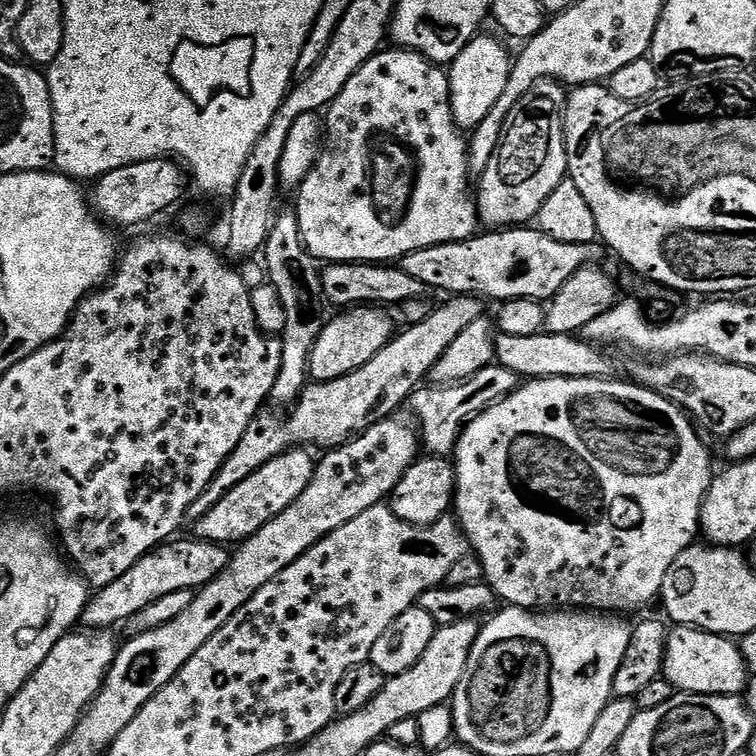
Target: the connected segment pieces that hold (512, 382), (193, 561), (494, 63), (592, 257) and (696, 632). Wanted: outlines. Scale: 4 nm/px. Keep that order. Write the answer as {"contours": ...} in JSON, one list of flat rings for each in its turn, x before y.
{"contours":[[[493,362,488,367,478,370,463,384,450,384,447,386,421,386,412,393,410,405,420,415,418,423,418,436,428,447,427,451,433,456,451,457,456,451,456,442,464,431,465,424,473,416,479,416,492,404,509,396,518,387,518,377,515,372,503,368,499,362]],[[173,538,147,552,137,564,130,566,130,570,126,570,126,574,122,574,122,578,114,578,114,582,110,582,110,586,99,589,89,599,88,604,84,607,84,615,82,624,88,630,112,630,115,624,120,624,123,620,128,620,131,616,136,616,139,612,147,610,151,604,156,604,159,600,164,600,167,596,172,596,175,592,188,592,199,590,208,584,214,578,218,578,218,574,222,574,222,570,228,565,230,552,223,544,212,544,208,540,198,540,189,538,189,540,180,540,181,538]],[[477,34,474,39,454,58,447,69,450,82,450,94,452,95,452,113,456,119,456,125,461,130,475,130,490,114,494,102,506,90,506,82,510,78,510,70,514,63,513,53,504,49,503,39,495,40,492,36]],[[508,226,503,230,484,231,471,240,455,240,414,250,400,257,398,266,410,274,410,278,418,278,425,289,437,288,452,296,479,296,495,302,518,298,548,302,562,290,563,284,572,275,600,262,598,260,603,258,605,252,599,243,554,242,554,238,536,226]],[[683,626,673,627,669,631,662,676,671,682,677,693,693,696,740,696,747,689,750,679,748,663,745,662,739,643,735,639,719,636,713,632,703,632,701,628]]]}

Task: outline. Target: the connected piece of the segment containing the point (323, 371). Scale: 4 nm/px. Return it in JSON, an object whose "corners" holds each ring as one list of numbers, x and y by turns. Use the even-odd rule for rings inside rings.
{"corners":[[352,306,341,312,344,312,341,316,333,315,325,323,322,334,318,334,318,342,314,342,308,363,308,374,313,381,337,380,366,366,366,362,393,338,392,316,388,313,391,311,380,306]]}

